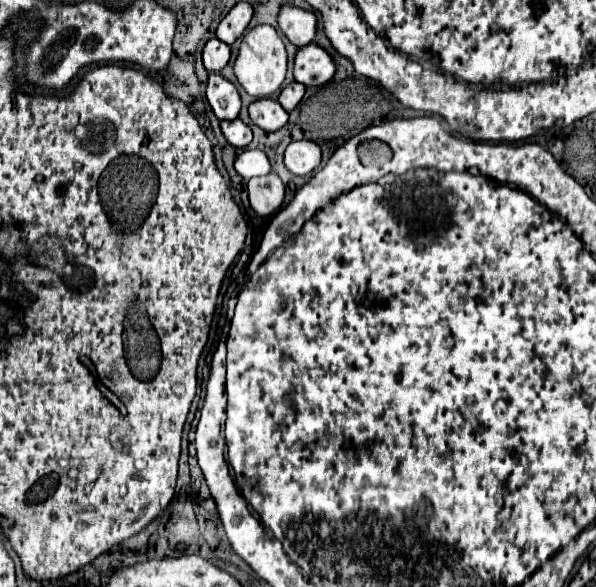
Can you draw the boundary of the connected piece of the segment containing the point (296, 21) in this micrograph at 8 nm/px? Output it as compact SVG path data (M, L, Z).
M283 6L279 12L279 28L295 46L305 46L315 42L317 36L317 18L313 12L297 8L297 6Z

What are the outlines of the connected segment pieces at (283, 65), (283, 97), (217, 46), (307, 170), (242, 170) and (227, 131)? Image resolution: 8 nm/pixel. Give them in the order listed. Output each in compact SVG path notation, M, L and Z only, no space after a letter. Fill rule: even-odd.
M259 24L253 30L249 30L243 36L239 56L235 60L235 76L239 84L245 88L245 92L255 98L267 98L281 90L285 74L287 74L287 50L277 30L269 24Z
M291 82L291 84L285 86L283 92L279 94L279 102L281 102L281 106L283 106L287 112L291 112L291 110L295 110L295 106L301 102L303 94L305 94L305 86L299 84L299 82Z
M211 38L203 48L203 64L209 72L223 70L227 66L229 58L231 58L229 46L217 38Z
M311 140L291 142L285 150L285 166L295 176L307 176L321 164L321 148Z
M243 150L237 160L235 160L235 170L241 174L245 180L255 178L255 176L265 176L271 172L271 164L265 152L261 150Z
M239 118L231 120L231 122L221 122L221 130L223 136L227 138L227 142L235 148L247 148L247 144L251 142L251 128L247 124L243 124Z

